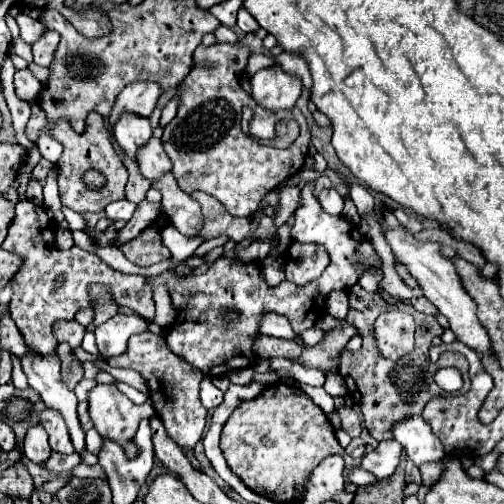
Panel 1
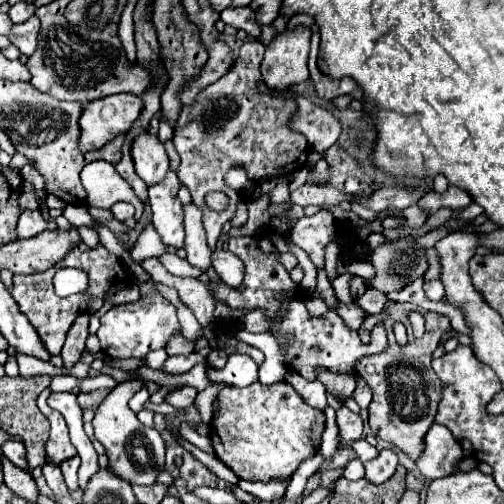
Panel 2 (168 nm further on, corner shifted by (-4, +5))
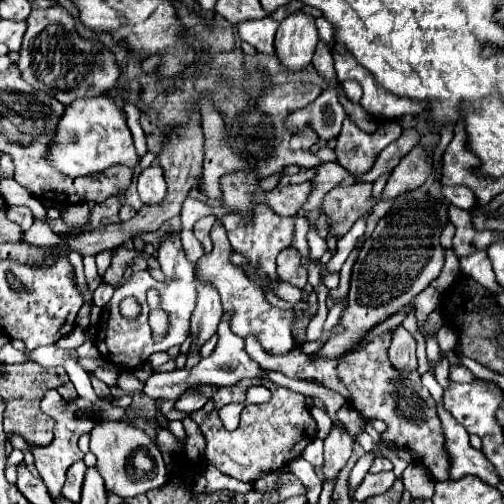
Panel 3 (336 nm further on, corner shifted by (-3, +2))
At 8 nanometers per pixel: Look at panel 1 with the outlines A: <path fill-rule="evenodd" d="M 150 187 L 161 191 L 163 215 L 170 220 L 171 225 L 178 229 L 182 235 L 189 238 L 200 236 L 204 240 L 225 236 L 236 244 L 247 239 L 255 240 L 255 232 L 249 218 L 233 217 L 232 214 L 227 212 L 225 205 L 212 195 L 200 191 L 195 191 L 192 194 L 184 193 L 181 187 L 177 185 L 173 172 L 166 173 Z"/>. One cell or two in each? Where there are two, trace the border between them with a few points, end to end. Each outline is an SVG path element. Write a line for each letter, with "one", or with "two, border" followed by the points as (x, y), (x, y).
A: two, border (191, 194), (200, 205), (203, 217), (202, 226), (197, 231), (198, 235)

